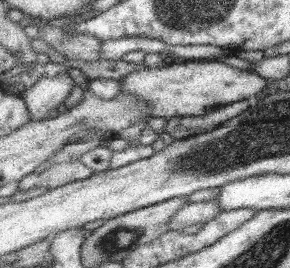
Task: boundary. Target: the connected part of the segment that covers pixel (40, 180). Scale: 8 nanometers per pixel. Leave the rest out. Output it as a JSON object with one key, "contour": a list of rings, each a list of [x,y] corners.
{"contour":[[[79,159],[61,162],[49,166],[47,170],[39,174],[28,173],[18,181],[16,191],[27,191],[33,187],[46,187],[47,189],[59,187],[72,181],[85,179],[91,174],[91,170],[81,164]]]}

